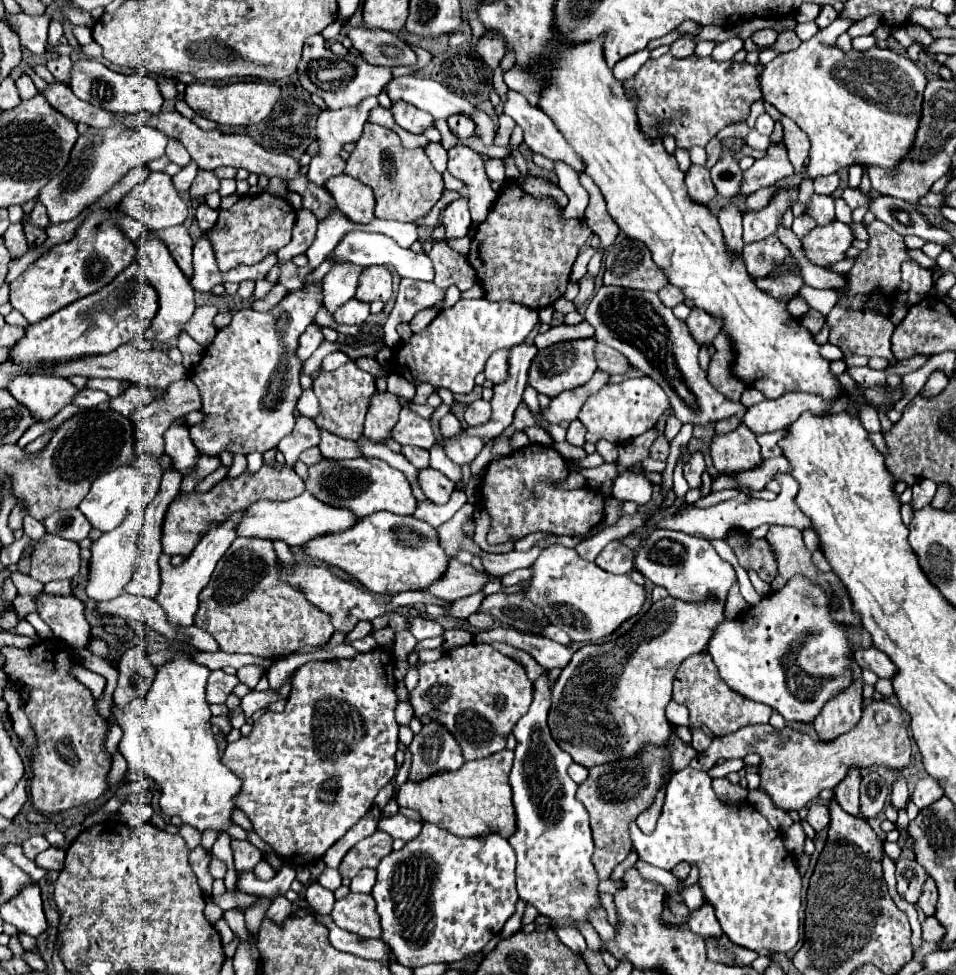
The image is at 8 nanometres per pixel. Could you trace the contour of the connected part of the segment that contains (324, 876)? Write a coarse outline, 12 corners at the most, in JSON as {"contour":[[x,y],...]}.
{"contour":[[338,869],[320,873],[318,883],[336,891],[342,885]]}

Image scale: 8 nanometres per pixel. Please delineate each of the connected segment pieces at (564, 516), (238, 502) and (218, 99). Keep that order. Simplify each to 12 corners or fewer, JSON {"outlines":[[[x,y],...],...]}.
{"outlines":[[[544,445],[494,459],[480,493],[490,545],[586,535],[604,493],[560,489],[570,469]],[[286,465],[178,495],[162,553],[188,557],[208,523],[260,499],[288,501],[304,481]],[[194,83],[184,101],[218,125],[260,123],[274,83]]]}

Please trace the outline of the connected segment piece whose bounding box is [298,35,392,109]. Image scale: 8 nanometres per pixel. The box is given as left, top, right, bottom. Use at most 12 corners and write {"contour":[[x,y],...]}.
{"contour":[[306,39],[298,81],[328,109],[378,95],[392,69]]}

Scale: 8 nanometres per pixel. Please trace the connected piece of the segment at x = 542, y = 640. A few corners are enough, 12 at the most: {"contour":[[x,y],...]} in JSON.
{"contour":[[494,627],[476,643],[504,641],[544,669],[564,669],[572,651],[548,637]]}

